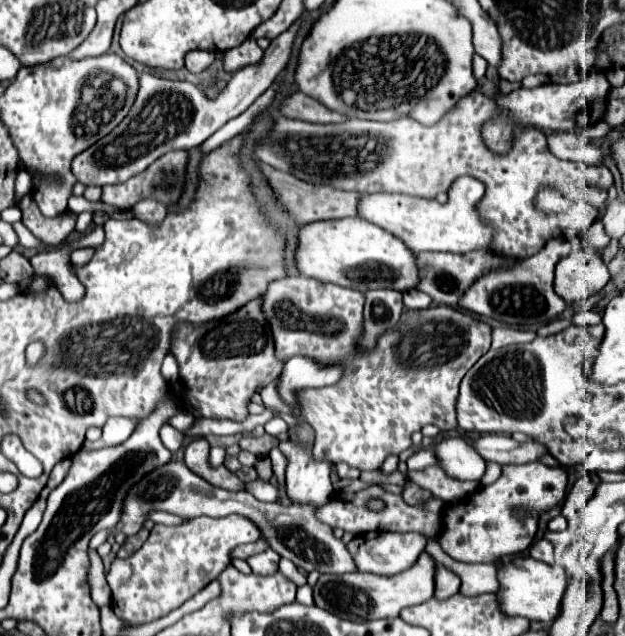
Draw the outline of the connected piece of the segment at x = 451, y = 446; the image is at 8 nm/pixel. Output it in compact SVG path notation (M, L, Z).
M449 437L433 445L433 453L441 459L441 469L459 481L479 481L485 473L485 461L461 437Z

